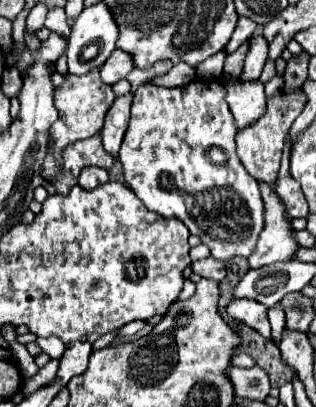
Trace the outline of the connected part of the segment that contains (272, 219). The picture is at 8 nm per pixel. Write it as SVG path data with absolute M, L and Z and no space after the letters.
M258 182L264 200L264 230L260 232L258 246L248 258L250 268L262 268L274 262L294 260L298 252L298 242L294 240L292 220L286 212L286 204L266 182Z

